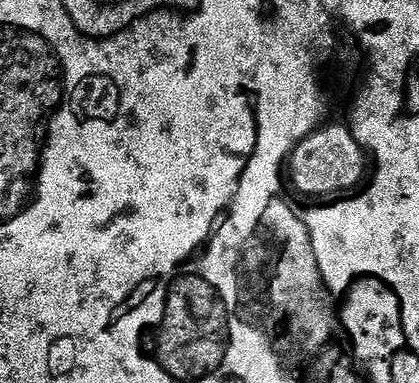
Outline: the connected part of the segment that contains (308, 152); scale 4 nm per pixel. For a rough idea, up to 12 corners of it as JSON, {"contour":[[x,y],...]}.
{"contour":[[324,124],[286,170],[300,196],[332,200],[365,181],[347,125]]}

